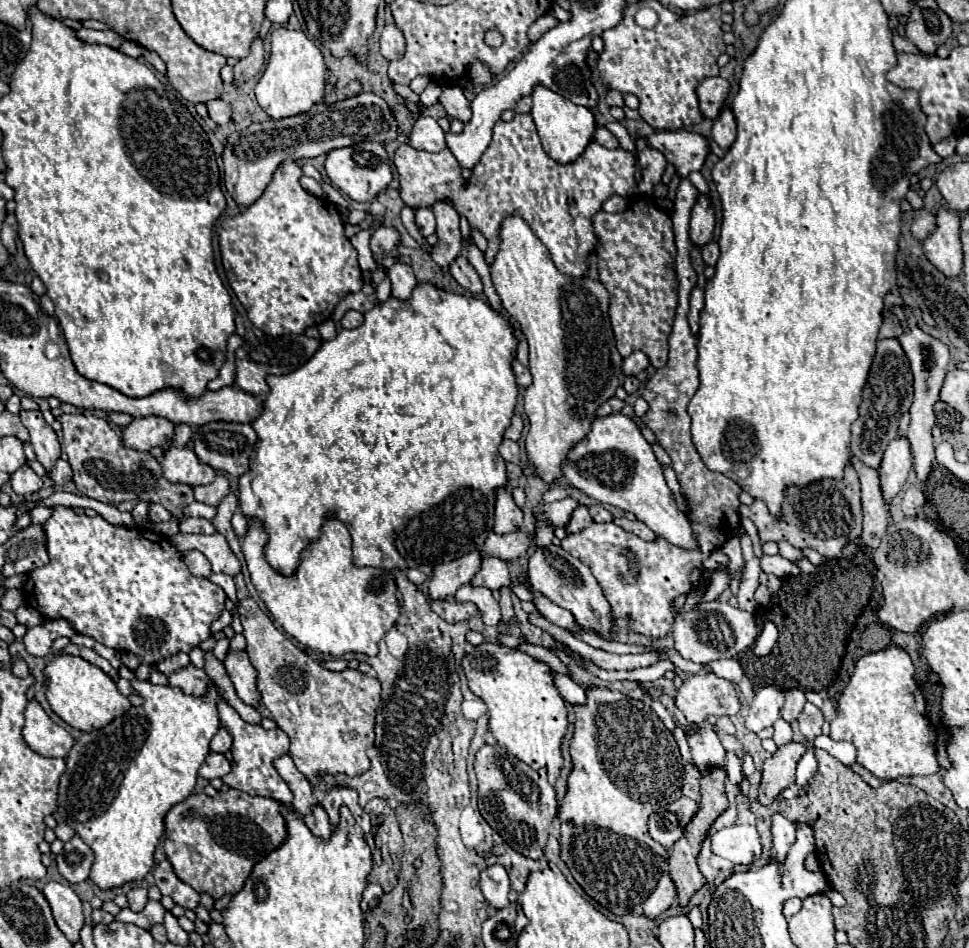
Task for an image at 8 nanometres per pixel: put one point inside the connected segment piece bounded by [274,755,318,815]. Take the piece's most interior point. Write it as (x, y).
(304, 798)

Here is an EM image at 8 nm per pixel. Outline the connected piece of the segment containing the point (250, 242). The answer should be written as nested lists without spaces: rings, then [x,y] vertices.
[[[290,159],[284,161],[258,201],[234,217],[222,219],[220,223],[218,235],[226,279],[238,301],[244,305],[250,321],[268,335],[304,333],[306,327],[328,321],[338,301],[348,293],[360,291],[364,285],[358,257],[344,235],[344,223],[338,207],[328,199],[324,201],[322,197],[314,197],[304,191],[300,177],[302,169],[298,163]]]

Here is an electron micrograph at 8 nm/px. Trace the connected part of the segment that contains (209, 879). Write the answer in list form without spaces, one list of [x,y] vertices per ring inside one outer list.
[[[220,791],[216,797],[208,797],[204,793],[190,795],[182,803],[174,805],[166,815],[166,841],[164,853],[170,861],[176,877],[190,885],[198,893],[208,893],[214,901],[222,895],[236,895],[250,875],[252,867],[268,855],[268,851],[276,851],[286,839],[286,821],[284,821],[284,805],[276,799],[268,797],[252,797],[244,791]]]

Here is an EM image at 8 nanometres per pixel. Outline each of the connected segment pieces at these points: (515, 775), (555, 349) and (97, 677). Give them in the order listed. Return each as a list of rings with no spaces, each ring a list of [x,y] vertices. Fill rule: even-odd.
[[[484,745],[476,753],[474,769],[478,777],[478,809],[486,823],[498,831],[514,851],[530,859],[542,859],[548,827],[558,813],[556,791],[546,779],[546,769],[530,769],[500,745]]]
[[[506,217],[500,229],[500,237],[500,251],[490,265],[492,283],[500,295],[504,311],[518,323],[530,347],[528,369],[532,373],[532,385],[528,385],[524,391],[524,413],[530,421],[530,431],[526,435],[526,453],[530,465],[536,471],[536,477],[550,485],[562,479],[562,465],[568,459],[568,451],[580,439],[584,439],[584,435],[588,435],[592,421],[596,419],[596,409],[608,401],[620,385],[622,357],[616,349],[614,333],[610,327],[608,291],[600,281],[592,281],[588,277],[576,279],[560,273],[554,267],[548,249],[520,217]]]
[[[58,653],[44,665],[44,675],[48,679],[46,699],[50,703],[50,709],[74,729],[100,729],[130,709],[130,701],[118,691],[116,683],[102,669],[84,661],[82,657]]]

